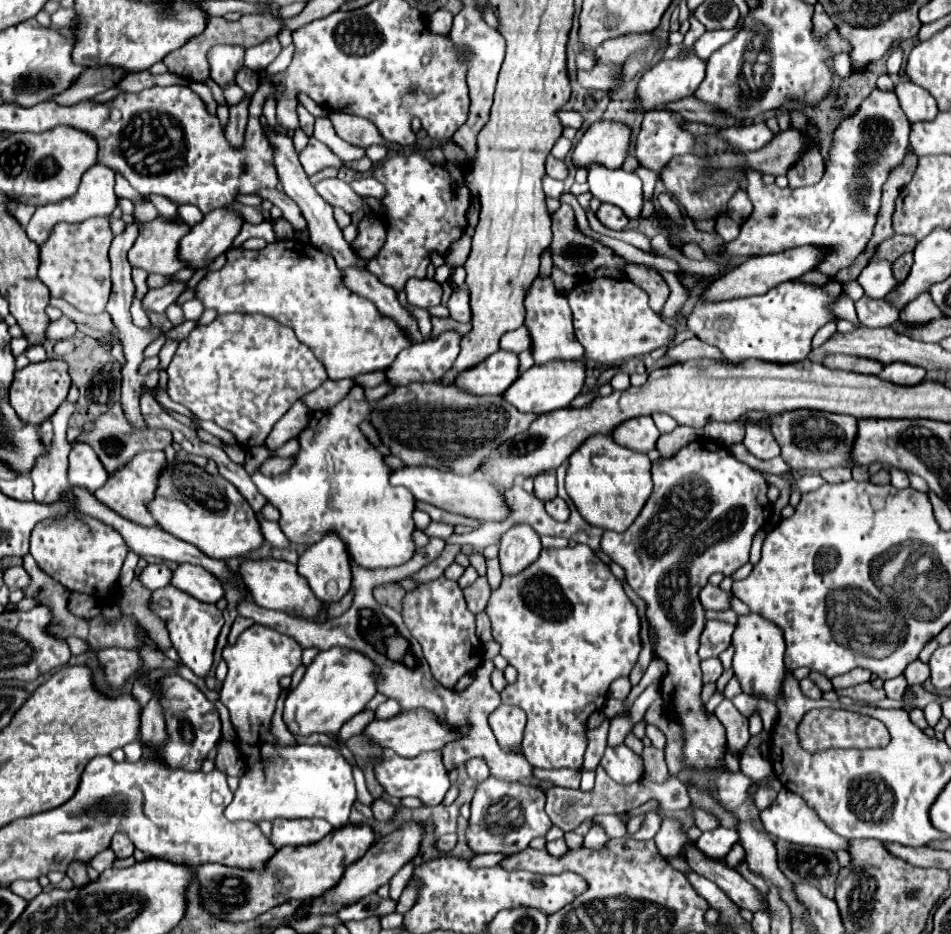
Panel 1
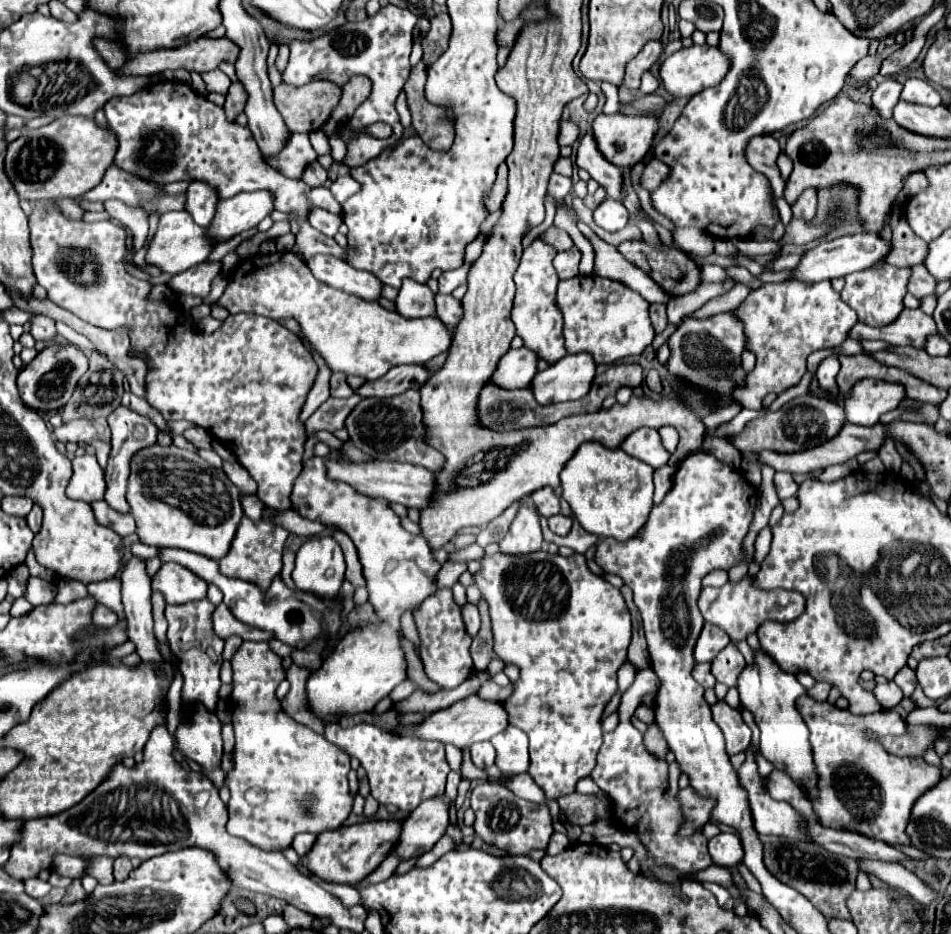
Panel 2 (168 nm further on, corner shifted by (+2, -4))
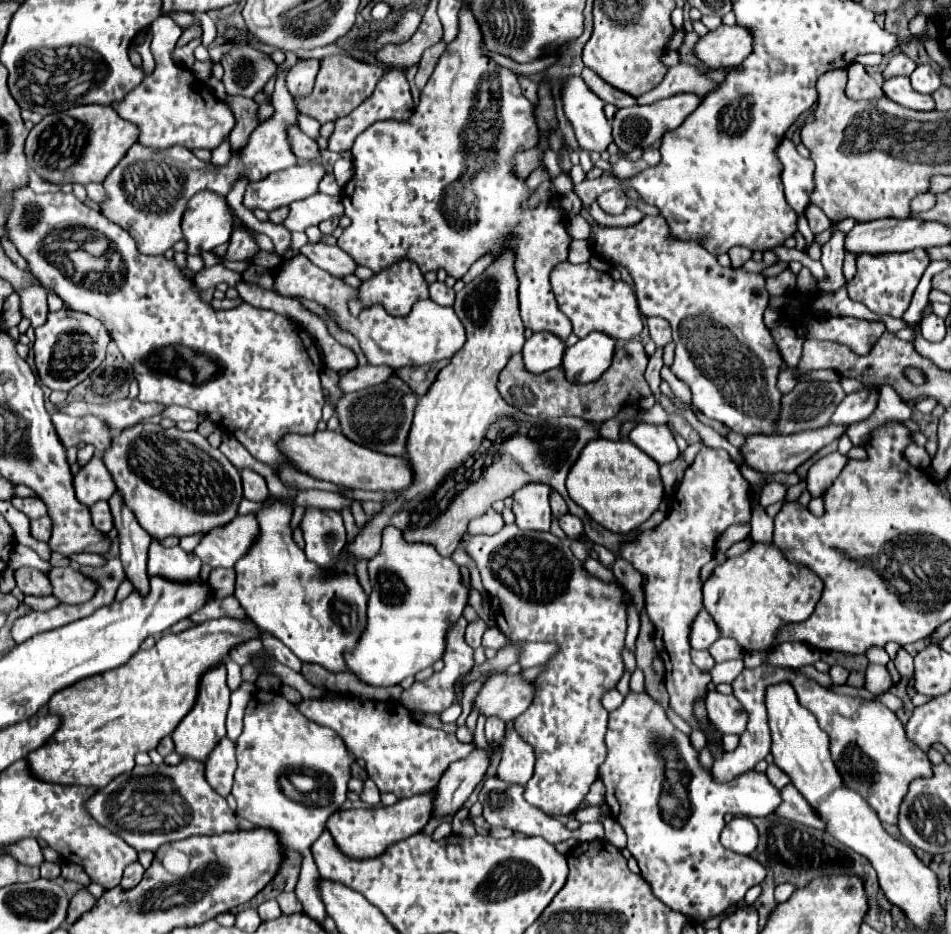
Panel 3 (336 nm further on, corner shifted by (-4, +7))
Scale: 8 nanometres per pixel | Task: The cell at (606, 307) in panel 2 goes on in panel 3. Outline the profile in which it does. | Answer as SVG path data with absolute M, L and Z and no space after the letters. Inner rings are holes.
M562 262L554 266L550 274L550 284L556 294L558 308L570 318L574 334L584 338L586 334L598 330L616 340L630 340L642 332L642 316L636 304L636 296L626 282L616 282L610 274L600 272L586 264Z

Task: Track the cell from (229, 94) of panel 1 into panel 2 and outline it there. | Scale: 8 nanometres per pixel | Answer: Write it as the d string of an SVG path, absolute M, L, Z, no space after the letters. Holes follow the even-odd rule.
M212 71L210 75L202 75L202 79L206 81L208 91L220 93L220 95L226 95L228 89L230 89L230 85L232 85L232 81L228 79L228 75L224 75L222 71Z

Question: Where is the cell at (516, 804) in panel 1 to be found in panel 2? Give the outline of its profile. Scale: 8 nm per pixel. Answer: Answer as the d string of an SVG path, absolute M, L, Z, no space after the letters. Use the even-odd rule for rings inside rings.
M488 781L472 789L470 801L476 813L474 831L482 841L496 845L498 849L510 855L522 855L522 853L528 853L530 849L546 849L548 839L554 831L554 821L546 805L528 803L516 797L510 789L496 783L488 783Z

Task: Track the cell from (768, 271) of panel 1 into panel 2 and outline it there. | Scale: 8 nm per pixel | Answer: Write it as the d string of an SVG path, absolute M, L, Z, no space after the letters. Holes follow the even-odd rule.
M856 233L856 235L846 235L838 237L834 241L822 241L816 247L808 249L802 253L800 263L790 269L792 281L802 281L802 283L816 283L824 279L836 279L836 277L846 277L854 271L864 271L872 267L876 261L884 259L890 253L890 245L878 239L876 233Z

